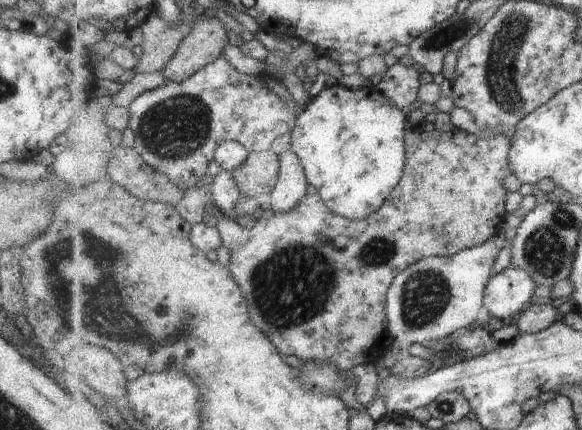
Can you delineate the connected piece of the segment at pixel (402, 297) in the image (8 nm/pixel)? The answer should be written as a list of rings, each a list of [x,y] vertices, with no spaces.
[[[499,231],[485,244],[463,249],[453,256],[447,256],[447,258],[439,258],[439,256],[427,258],[427,260],[421,260],[421,262],[413,264],[405,272],[401,272],[395,278],[393,286],[387,293],[388,334],[392,335],[404,349],[411,346],[413,342],[425,345],[431,341],[439,341],[457,333],[462,328],[475,324],[484,315],[484,296],[492,277],[491,268],[493,268],[493,264],[497,260],[497,254],[505,248],[505,240],[505,236]]]

